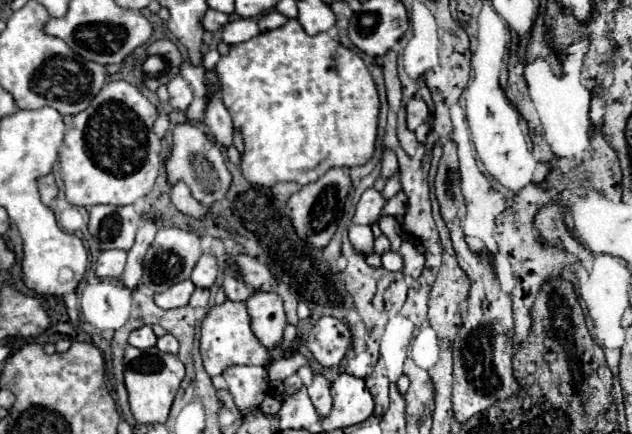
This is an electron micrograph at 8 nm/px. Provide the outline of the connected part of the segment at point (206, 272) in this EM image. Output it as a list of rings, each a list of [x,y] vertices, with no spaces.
[[[202,255],[192,271],[192,277],[190,281],[196,285],[196,287],[212,287],[214,281],[216,281],[216,275],[218,275],[218,263],[214,257],[208,257],[208,255]]]

